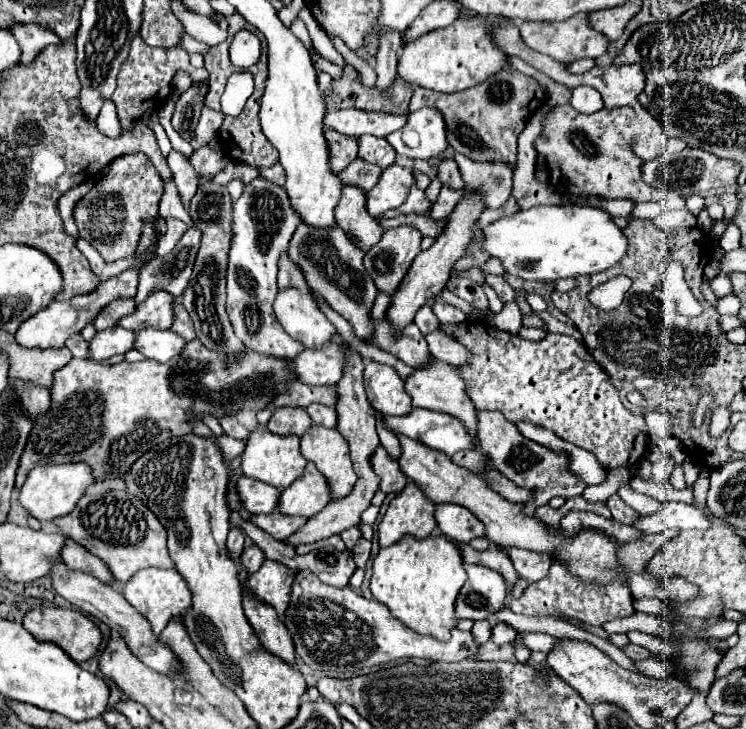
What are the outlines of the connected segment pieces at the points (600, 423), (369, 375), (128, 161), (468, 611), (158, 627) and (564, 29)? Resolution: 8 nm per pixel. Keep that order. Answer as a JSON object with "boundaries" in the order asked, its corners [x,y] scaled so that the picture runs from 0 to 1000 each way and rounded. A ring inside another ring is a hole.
{"boundaries":[[[[631,442],[615,450],[610,450],[610,444],[599,444],[597,450],[599,455],[607,455],[607,464],[623,472],[634,486],[631,499],[618,508],[618,516],[626,524],[626,543],[639,562],[669,562],[688,582],[712,579],[717,584],[741,590],[749,601],[798,623],[811,642],[846,639],[862,626],[867,609],[865,573],[843,565],[832,554],[830,535],[822,529],[814,510],[798,499],[798,491],[792,483],[787,483],[779,466],[757,458],[733,458],[723,469],[709,469],[693,458],[666,453],[647,442]]],[[[508,497],[489,499],[489,535],[497,557],[513,571],[543,571],[554,562],[543,524],[524,502]]],[[[192,211],[160,214],[149,225],[149,236],[133,247],[138,263],[125,255],[117,269],[101,283],[101,307],[106,324],[114,326],[141,359],[154,359],[173,348],[181,348],[186,324],[197,302],[213,296],[213,274],[218,269],[218,244],[210,230]]],[[[626,776],[626,801],[610,826],[613,848],[647,850],[672,837],[680,818],[674,790],[647,776]]],[[[194,779],[186,782],[165,807],[165,818],[173,823],[176,831],[181,831],[205,859],[208,870],[216,870],[216,864],[232,850],[240,848],[256,834],[256,809],[251,807],[251,798],[237,782],[216,782],[216,779]]],[[[776,16],[776,22],[768,22],[765,27],[749,30],[749,33],[723,33],[723,30],[698,30],[698,49],[704,55],[704,60],[712,69],[720,69],[725,74],[739,77],[741,82],[752,85],[752,88],[765,88],[771,82],[779,80],[803,80],[806,74],[814,71],[819,55],[814,55],[814,49],[808,49],[806,44],[798,44],[798,38],[792,38],[787,33],[787,22],[784,16]]]]}

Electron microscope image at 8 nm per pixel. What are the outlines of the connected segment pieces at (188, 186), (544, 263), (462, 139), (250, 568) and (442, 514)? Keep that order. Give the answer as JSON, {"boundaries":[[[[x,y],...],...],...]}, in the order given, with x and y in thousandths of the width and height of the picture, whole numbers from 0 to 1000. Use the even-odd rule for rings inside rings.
{"boundaries":[[[[229,206],[224,214],[224,222],[232,233],[232,247],[237,252],[237,261],[243,266],[245,274],[245,284],[253,287],[256,269],[261,266],[264,255],[267,255],[267,239],[261,236],[261,230],[256,230],[256,219],[248,217],[243,209]]],[[[717,283],[709,288],[698,288],[688,296],[669,299],[658,310],[653,310],[647,321],[647,343],[655,351],[666,351],[677,370],[688,379],[698,379],[701,384],[747,384],[747,381],[771,381],[808,373],[824,365],[835,348],[840,348],[843,332],[835,324],[835,316],[822,305],[822,296],[806,285],[795,283]]],[[[677,93],[655,104],[647,115],[626,121],[621,126],[578,126],[575,121],[556,121],[548,143],[548,154],[567,145],[580,145],[594,156],[599,170],[599,195],[610,209],[623,211],[631,219],[677,219],[690,228],[693,214],[693,187],[701,181],[709,159],[731,143],[731,123],[723,112],[706,102],[688,93]]],[[[342,746],[328,752],[322,764],[324,781],[328,779],[335,787],[342,786],[351,776],[355,761],[353,756]]],[[[588,691],[583,700],[583,713],[588,719],[588,730],[602,730],[597,735],[605,735],[607,741],[634,741],[650,735],[650,724],[647,719],[642,719],[639,708],[613,691]],[[605,730],[621,730],[621,733],[605,733]]]]}

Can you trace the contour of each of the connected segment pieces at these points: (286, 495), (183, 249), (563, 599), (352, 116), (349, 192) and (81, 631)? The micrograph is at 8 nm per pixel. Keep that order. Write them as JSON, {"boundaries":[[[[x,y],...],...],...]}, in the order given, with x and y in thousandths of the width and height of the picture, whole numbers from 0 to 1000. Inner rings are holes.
{"boundaries":[[[[412,634],[409,647],[390,667],[377,675],[374,702],[387,708],[422,708],[444,689],[444,672],[438,669],[438,658],[422,642],[422,636]]],[[[264,313],[251,316],[224,351],[205,351],[192,368],[186,368],[186,395],[181,417],[186,420],[202,401],[224,398],[232,406],[243,406],[256,381],[256,368],[267,343],[269,318]]],[[[741,771],[733,793],[728,793],[725,798],[709,801],[698,820],[693,820],[693,823],[688,820],[682,826],[682,834],[688,840],[704,842],[704,845],[765,845],[765,848],[776,848],[784,856],[795,856],[795,859],[806,859],[808,853],[851,842],[846,809],[840,807],[840,801],[835,796],[824,796],[814,804],[784,801],[776,793],[771,793],[768,787],[763,787],[760,779],[749,771]]],[[[479,148],[465,151],[441,151],[436,156],[436,173],[449,176],[457,184],[465,187],[519,187],[546,167],[546,159],[535,156],[519,156],[519,154],[492,154]]],[[[460,255],[457,274],[449,285],[449,302],[471,324],[471,329],[492,346],[511,329],[513,313],[508,310],[508,302],[492,291],[489,266],[492,263],[487,258]]],[[[60,831],[50,837],[39,837],[31,845],[31,859],[50,875],[50,878],[66,878],[79,883],[101,908],[114,908],[122,900],[133,894],[135,886],[135,864],[109,840],[103,837],[90,837],[90,834],[76,834],[76,831]]]]}

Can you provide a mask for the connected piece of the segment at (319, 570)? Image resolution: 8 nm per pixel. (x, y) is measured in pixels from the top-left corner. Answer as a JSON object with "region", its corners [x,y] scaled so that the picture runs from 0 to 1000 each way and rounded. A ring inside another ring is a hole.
{"region":[[[444,749],[417,754],[409,763],[393,763],[390,768],[395,782],[417,782],[433,801],[462,807],[471,787],[476,785],[476,771],[471,765],[471,757],[454,757]]]}

